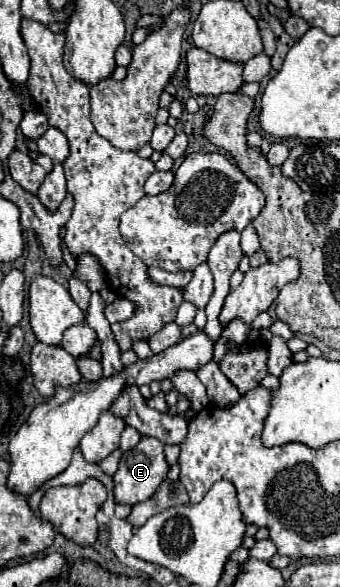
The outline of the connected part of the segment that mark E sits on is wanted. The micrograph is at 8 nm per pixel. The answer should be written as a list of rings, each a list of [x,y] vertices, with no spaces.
[[[141,436],[139,444],[129,450],[127,454],[123,454],[119,468],[113,476],[115,482],[115,502],[119,504],[137,504],[137,502],[145,502],[147,498],[151,498],[151,494],[155,494],[155,490],[159,488],[159,484],[167,478],[167,462],[165,462],[165,454],[163,454],[163,444],[157,438],[149,438],[149,436]]]

